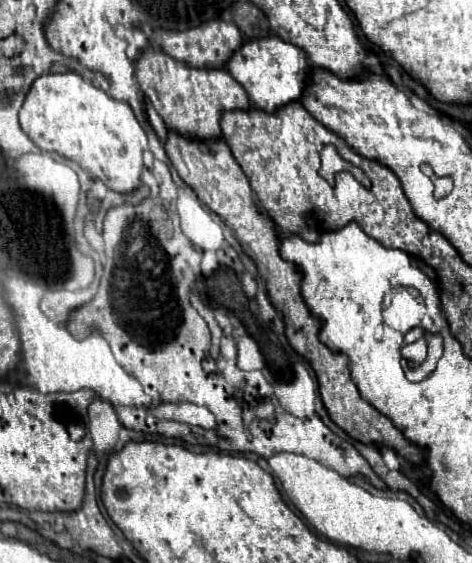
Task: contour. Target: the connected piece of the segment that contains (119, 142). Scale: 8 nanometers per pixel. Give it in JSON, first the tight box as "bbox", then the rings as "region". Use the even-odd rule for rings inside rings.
{"bbox":[19,72,147,194],"region":[[[65,72],[39,76],[23,102],[19,122],[37,148],[57,152],[59,156],[77,162],[107,188],[131,194],[141,186],[141,174],[145,170],[143,152],[147,150],[145,130],[127,102],[111,98],[79,74]]]}

